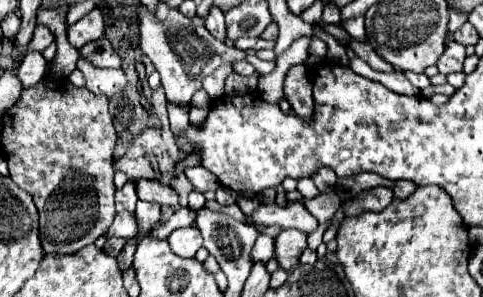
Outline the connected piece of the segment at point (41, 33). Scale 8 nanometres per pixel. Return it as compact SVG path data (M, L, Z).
M37 24L35 34L33 34L33 40L31 40L31 44L29 44L27 50L39 50L39 52L41 52L41 50L45 50L53 40L55 40L53 32L51 32L47 26Z

